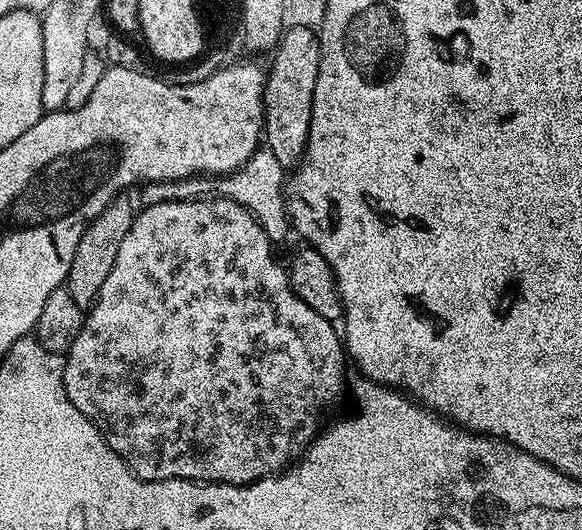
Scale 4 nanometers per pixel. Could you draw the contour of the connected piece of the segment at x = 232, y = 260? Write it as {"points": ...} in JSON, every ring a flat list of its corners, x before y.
{"points":[[161,198,157,204,152,204,149,208,144,208,135,213,132,217,132,225,130,230,126,230,126,238,122,238,122,246,118,250,118,258,114,258,114,270,110,270,106,282,102,282,102,290,98,290,96,300,92,303,91,308,87,309,84,325,82,330,78,330,78,338,74,338,74,342,68,347,64,356,64,385,66,386,66,394,70,398,70,402,74,402,74,406,78,406,78,410,82,410,82,414,86,414,86,418,95,426,102,434,104,441,113,448,115,452,127,464,132,474,140,480,194,480,206,484,253,484,255,480,261,480,267,476,274,476,284,471,293,463,294,458,299,457,304,449,316,439,321,431,322,423,320,419,324,416,327,408,332,408,340,400,340,395,345,395,346,380,344,384,344,364,346,365,346,349,342,343,341,333,338,331,337,325,333,321,322,318,322,314,318,314,318,310,314,310,310,306,306,306,306,302,302,302,302,298,298,298,298,294,294,294,294,290,288,281,288,270,283,263,272,257,273,241,268,239,266,230,262,230,262,226,254,218,254,214,250,214,250,210,246,210,236,200,227,198,215,198,216,200,200,200,201,198,193,198,191,200,170,200]]}

